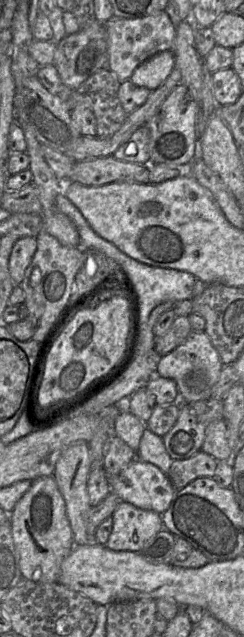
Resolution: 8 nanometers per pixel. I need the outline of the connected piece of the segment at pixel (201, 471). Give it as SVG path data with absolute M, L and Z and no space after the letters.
M201 450L188 459L173 460L168 477L179 490L199 477L213 477L216 467L217 460Z

